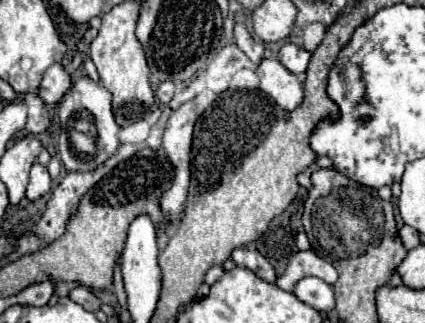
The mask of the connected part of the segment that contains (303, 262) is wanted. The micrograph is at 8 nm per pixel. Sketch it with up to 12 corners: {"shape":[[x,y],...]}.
{"shape":[[312,250],[290,258],[276,284],[292,292],[298,280],[316,276],[334,284],[338,274]]}

